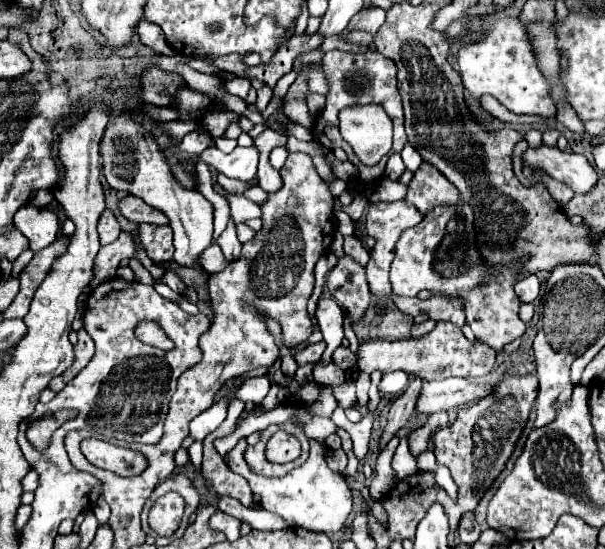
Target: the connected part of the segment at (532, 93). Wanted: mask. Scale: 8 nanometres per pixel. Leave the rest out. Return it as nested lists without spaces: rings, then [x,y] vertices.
[[[497,19],[491,25],[491,31],[479,43],[463,45],[457,51],[459,57],[459,73],[465,89],[473,99],[483,95],[493,95],[501,105],[505,105],[511,113],[517,115],[539,115],[553,117],[555,103],[549,93],[549,85],[541,71],[537,69],[531,45],[527,41],[525,27],[519,19]]]

